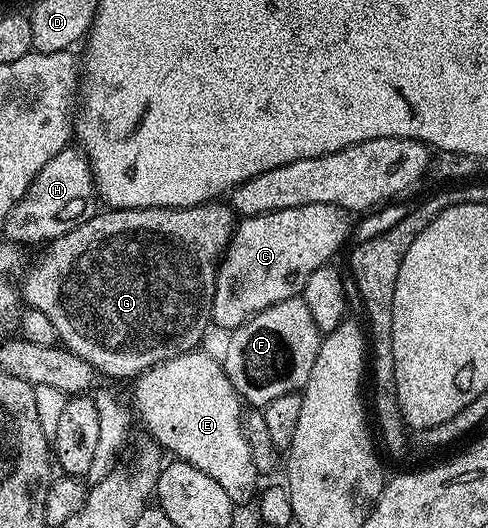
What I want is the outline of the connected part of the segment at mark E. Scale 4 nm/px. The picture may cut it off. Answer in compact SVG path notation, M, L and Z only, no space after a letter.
M203 349L186 351L169 361L161 361L153 365L148 371L134 380L135 407L147 426L147 431L152 440L158 443L164 452L172 451L176 460L193 465L201 469L201 473L209 473L225 493L236 505L243 505L256 498L260 490L261 473L255 464L247 434L243 431L243 416L245 404L239 398L237 389L229 381L222 362L211 355L206 355Z

